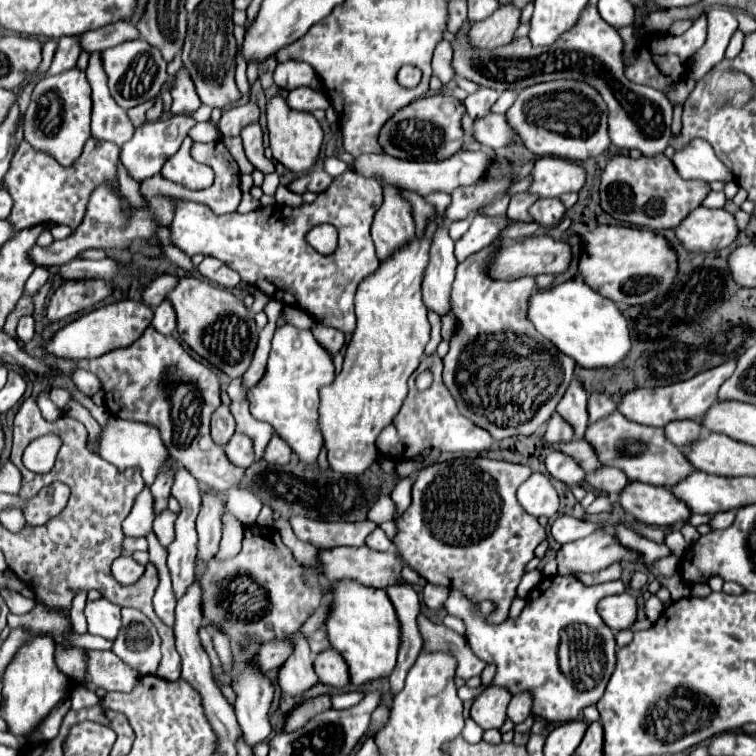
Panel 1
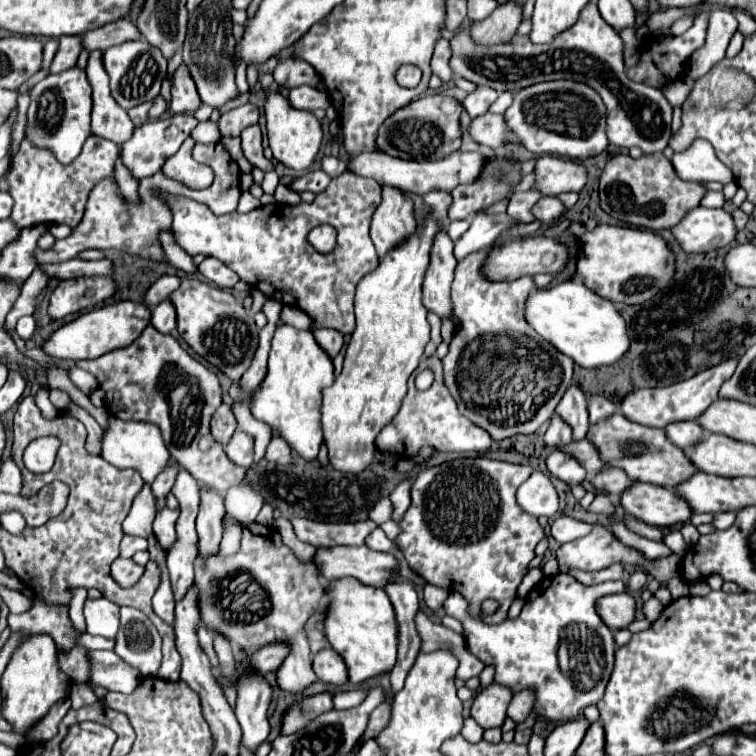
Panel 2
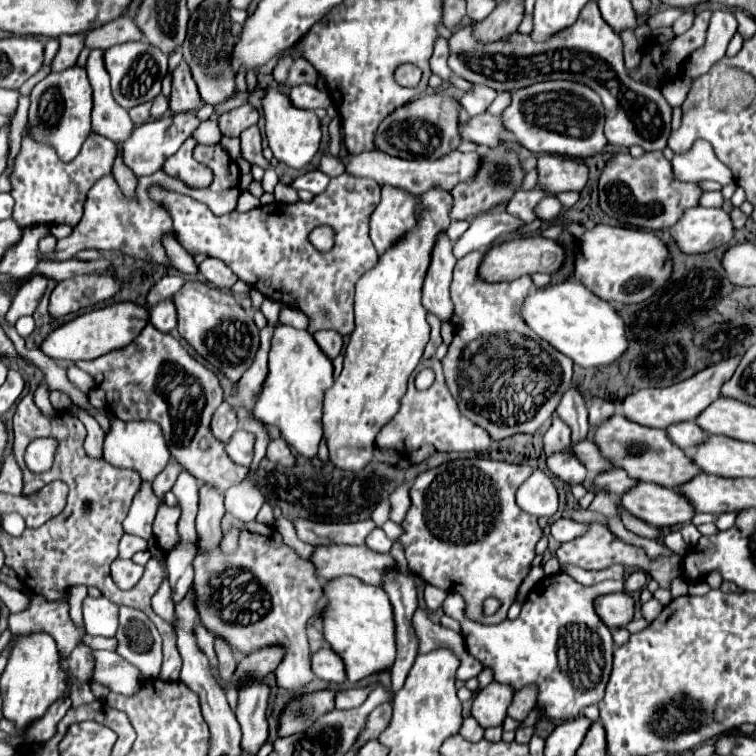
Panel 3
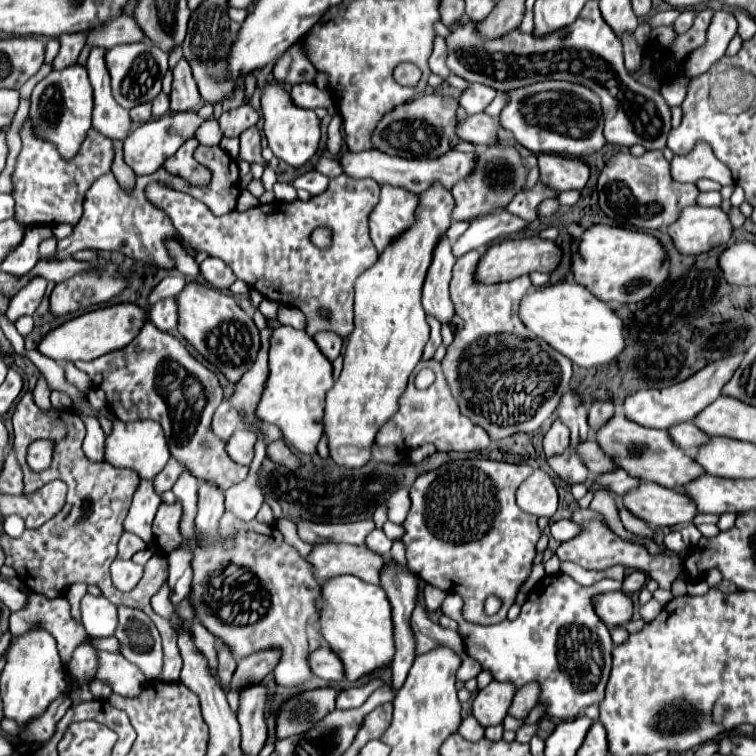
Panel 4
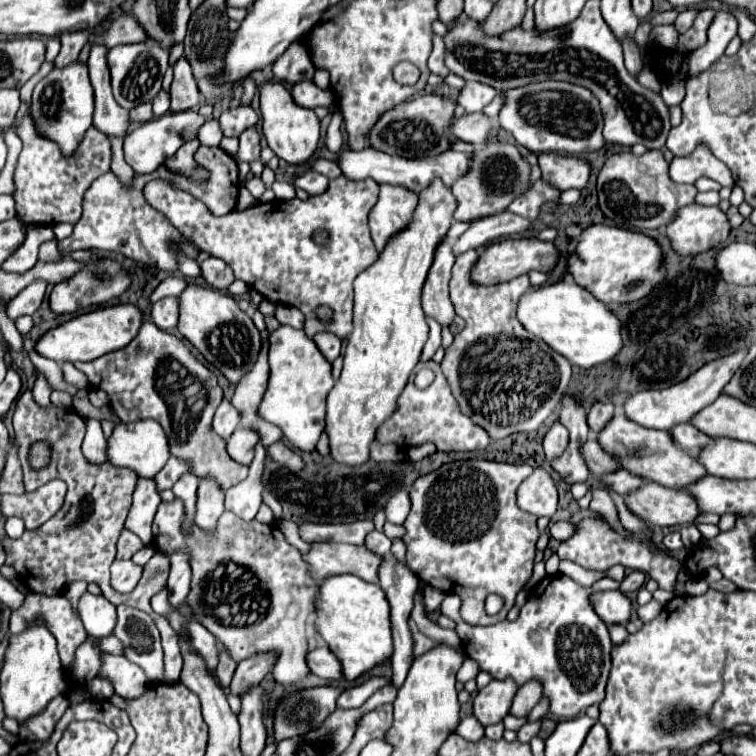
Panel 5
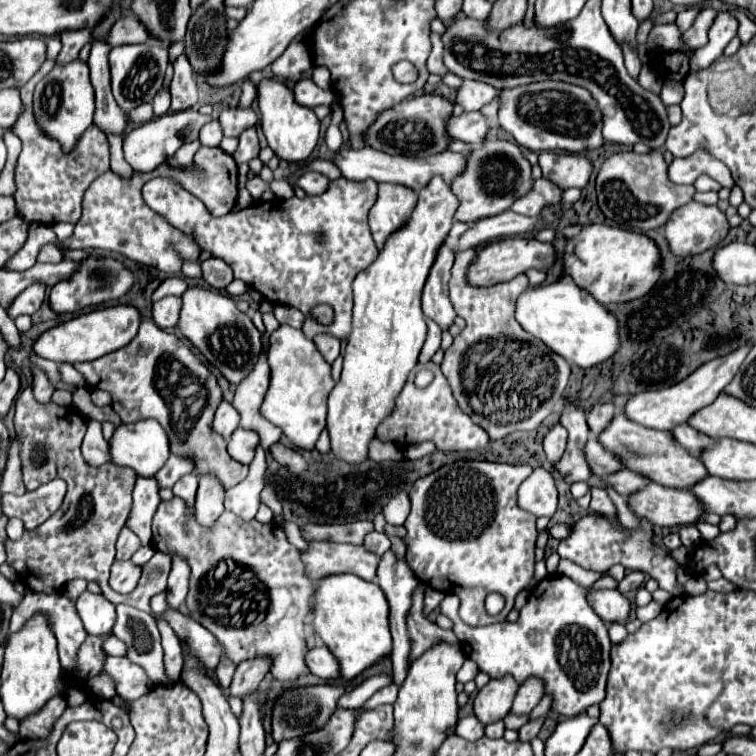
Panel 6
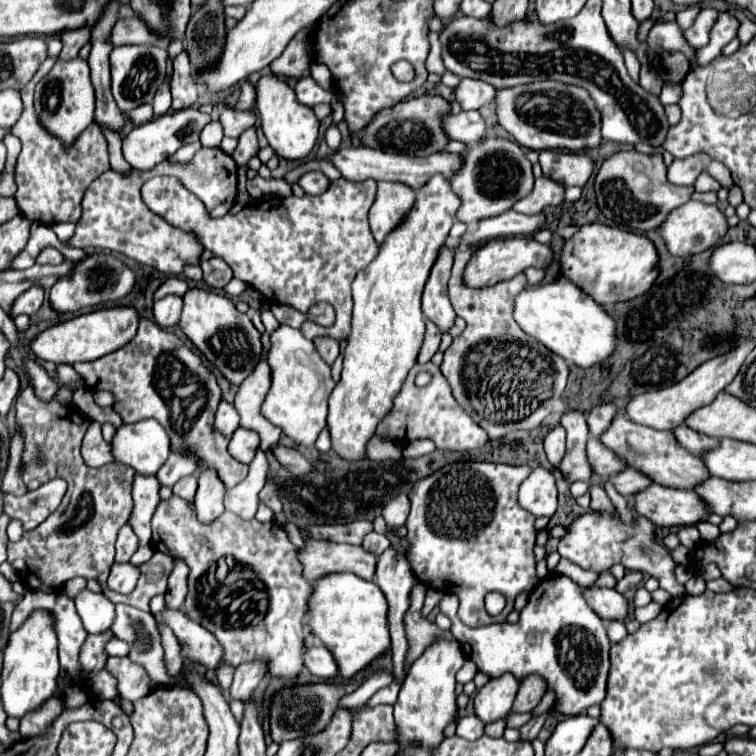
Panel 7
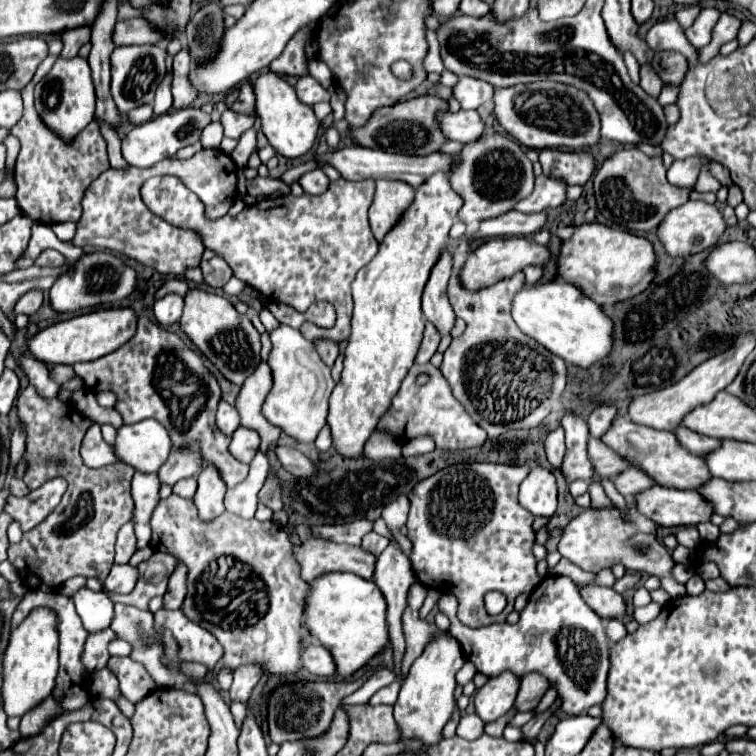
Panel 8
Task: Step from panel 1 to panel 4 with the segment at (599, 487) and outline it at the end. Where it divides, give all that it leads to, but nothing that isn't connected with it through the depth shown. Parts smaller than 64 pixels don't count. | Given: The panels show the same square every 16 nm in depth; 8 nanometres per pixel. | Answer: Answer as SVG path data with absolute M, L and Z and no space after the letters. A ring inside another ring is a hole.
M618 468L618 470L612 470L612 472L608 472L608 474L602 474L596 482L598 482L602 488L606 488L606 490L624 496L624 494L628 494L630 490L638 488L638 484L640 484L642 480L636 480L634 476L630 476L630 474L624 472L622 468Z

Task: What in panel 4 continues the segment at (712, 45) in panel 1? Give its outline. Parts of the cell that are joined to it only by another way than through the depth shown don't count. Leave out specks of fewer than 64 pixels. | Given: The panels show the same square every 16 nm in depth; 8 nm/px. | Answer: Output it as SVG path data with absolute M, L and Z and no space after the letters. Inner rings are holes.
M718 10L710 22L707 30L706 43L688 56L686 78L694 78L706 72L714 62L718 62L725 55L728 42L736 36L738 22L734 14Z

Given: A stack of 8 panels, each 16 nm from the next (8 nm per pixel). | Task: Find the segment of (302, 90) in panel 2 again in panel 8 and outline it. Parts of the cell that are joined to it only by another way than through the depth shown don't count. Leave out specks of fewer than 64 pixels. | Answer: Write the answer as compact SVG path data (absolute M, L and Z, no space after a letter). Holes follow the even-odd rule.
M302 76L302 78L298 80L298 84L296 84L296 94L298 94L298 98L300 98L304 104L308 104L308 106L312 106L312 104L316 104L316 102L328 102L328 100L330 100L328 90L322 88L322 84L320 84L316 78L312 78L312 76Z

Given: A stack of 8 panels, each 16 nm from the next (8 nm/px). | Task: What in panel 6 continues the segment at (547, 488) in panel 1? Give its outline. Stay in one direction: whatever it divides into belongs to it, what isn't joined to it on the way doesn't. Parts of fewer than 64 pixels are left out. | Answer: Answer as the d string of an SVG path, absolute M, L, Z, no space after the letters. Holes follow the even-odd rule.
M536 468L518 490L518 506L534 516L552 516L556 512L558 492L554 478L548 470Z

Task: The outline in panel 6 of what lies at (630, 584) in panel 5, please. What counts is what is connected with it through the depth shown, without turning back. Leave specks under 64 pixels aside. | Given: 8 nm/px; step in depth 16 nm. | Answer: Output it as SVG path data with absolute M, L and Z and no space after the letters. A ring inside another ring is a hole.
M630 572L626 574L620 582L618 582L618 592L628 592L628 590L636 590L640 584L644 582L644 574L642 572Z

